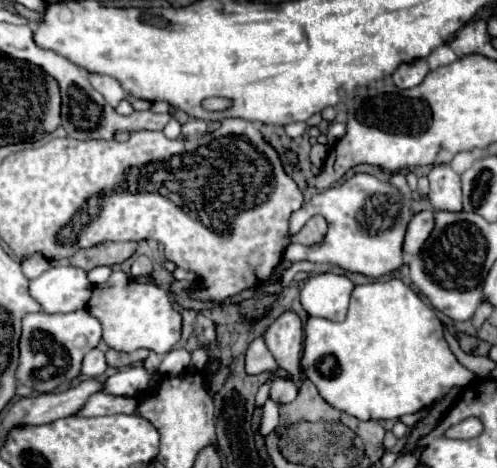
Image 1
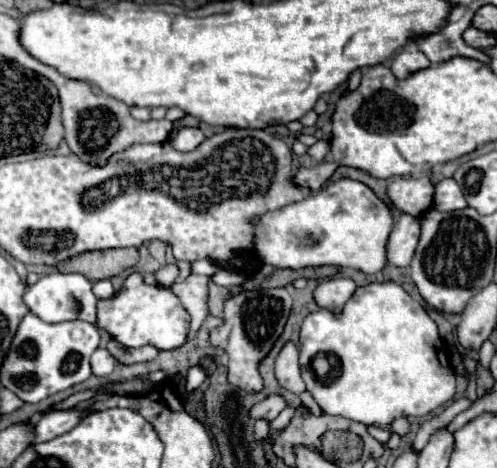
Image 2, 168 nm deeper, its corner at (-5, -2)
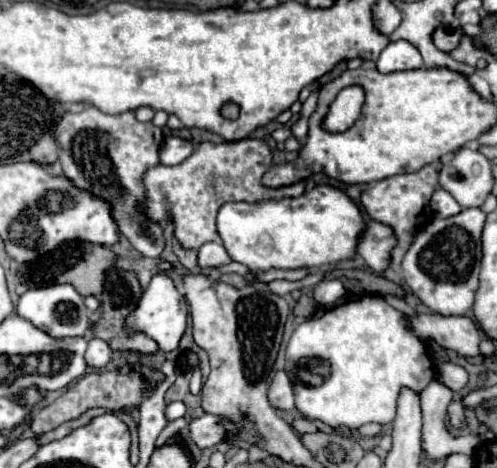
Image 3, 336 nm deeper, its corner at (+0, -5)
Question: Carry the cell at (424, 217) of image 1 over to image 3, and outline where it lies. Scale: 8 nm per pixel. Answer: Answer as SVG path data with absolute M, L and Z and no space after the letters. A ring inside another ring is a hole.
M365 219L365 231L359 235L357 241L357 255L363 257L371 271L381 273L389 267L391 249L395 247L395 243L395 235L387 225Z

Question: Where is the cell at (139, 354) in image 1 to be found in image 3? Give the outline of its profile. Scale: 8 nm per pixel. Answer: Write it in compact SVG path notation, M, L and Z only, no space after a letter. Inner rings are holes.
M113 265L105 273L103 293L99 295L101 317L95 321L93 333L95 333L95 337L107 341L113 351L139 351L139 353L155 353L157 351L155 341L151 341L151 337L147 337L145 333L127 335L127 331L125 331L125 317L127 317L127 313L131 313L131 309L135 309L135 305L139 305L141 295L143 295L143 289L141 289L141 283L133 271L125 271L125 269L119 269Z

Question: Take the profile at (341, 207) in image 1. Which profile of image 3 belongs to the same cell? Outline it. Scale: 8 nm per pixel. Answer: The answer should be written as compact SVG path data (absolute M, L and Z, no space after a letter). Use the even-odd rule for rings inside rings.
M317 185L301 197L259 203L231 201L219 207L217 233L231 257L255 271L301 269L353 259L359 233L365 229L359 207L339 189Z

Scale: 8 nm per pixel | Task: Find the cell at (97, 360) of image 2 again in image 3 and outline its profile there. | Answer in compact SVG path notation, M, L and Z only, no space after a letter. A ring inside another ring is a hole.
M93 337L87 345L87 353L85 353L85 361L89 367L105 367L111 359L111 347L99 339L99 337Z

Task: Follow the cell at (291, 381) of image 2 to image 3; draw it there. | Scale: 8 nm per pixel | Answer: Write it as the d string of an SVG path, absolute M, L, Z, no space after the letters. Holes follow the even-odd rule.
M283 371L275 373L271 385L269 385L269 391L267 391L267 399L271 403L271 407L275 409L283 409L283 411L289 411L295 407L295 399L293 399L293 389L289 385L289 379Z

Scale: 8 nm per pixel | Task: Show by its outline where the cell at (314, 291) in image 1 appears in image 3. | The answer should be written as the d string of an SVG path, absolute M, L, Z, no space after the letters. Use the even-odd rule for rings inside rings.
M325 279L325 281L321 281L321 283L315 285L315 291L313 291L313 297L315 297L315 301L319 305L333 305L343 295L345 295L345 287L337 279Z

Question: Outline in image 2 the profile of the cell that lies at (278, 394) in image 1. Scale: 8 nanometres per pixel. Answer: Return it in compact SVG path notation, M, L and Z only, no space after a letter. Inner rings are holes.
M270 394L266 396L264 400L260 400L252 410L250 410L250 416L252 418L264 418L264 420L272 420L276 418L284 408L286 408L286 400L280 396L280 394Z

